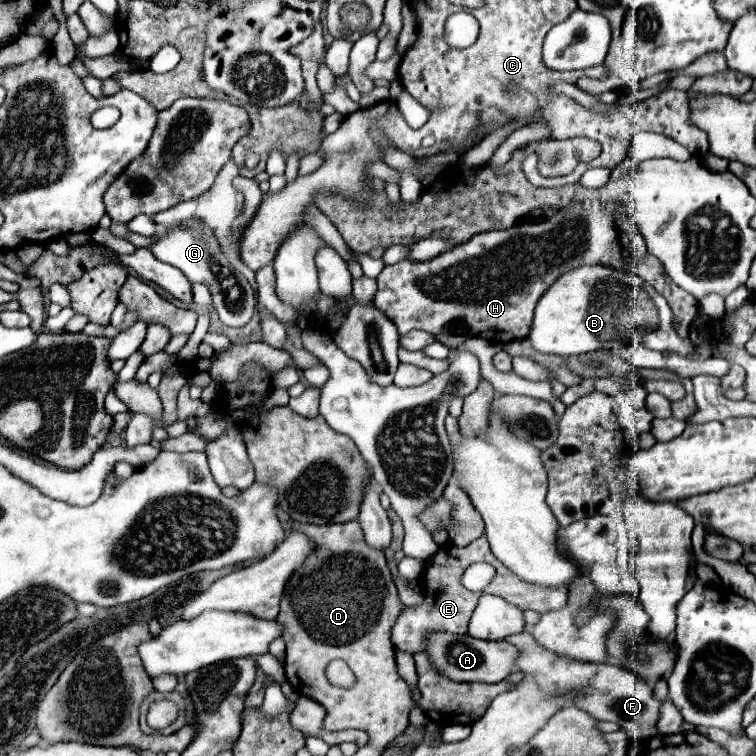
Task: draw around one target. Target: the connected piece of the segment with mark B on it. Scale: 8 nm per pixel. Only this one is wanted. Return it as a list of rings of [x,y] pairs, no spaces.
[[[604,265],[578,267],[552,283],[536,305],[530,341],[536,351],[562,357],[582,355],[562,351],[590,353],[598,349],[622,349],[636,341],[642,341],[654,351],[670,351],[680,357],[692,357],[696,353],[696,347],[676,333],[670,305],[652,285],[636,273]]]

